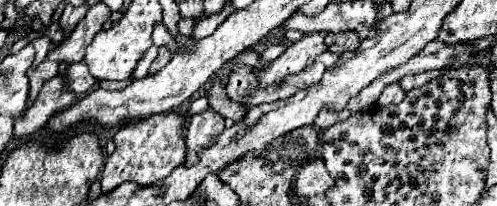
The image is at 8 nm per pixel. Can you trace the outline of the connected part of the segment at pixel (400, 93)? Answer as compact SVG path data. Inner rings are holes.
M393 83L393 85L387 85L383 89L383 93L381 93L377 103L379 105L399 105L403 99L405 99L405 91L397 83Z

